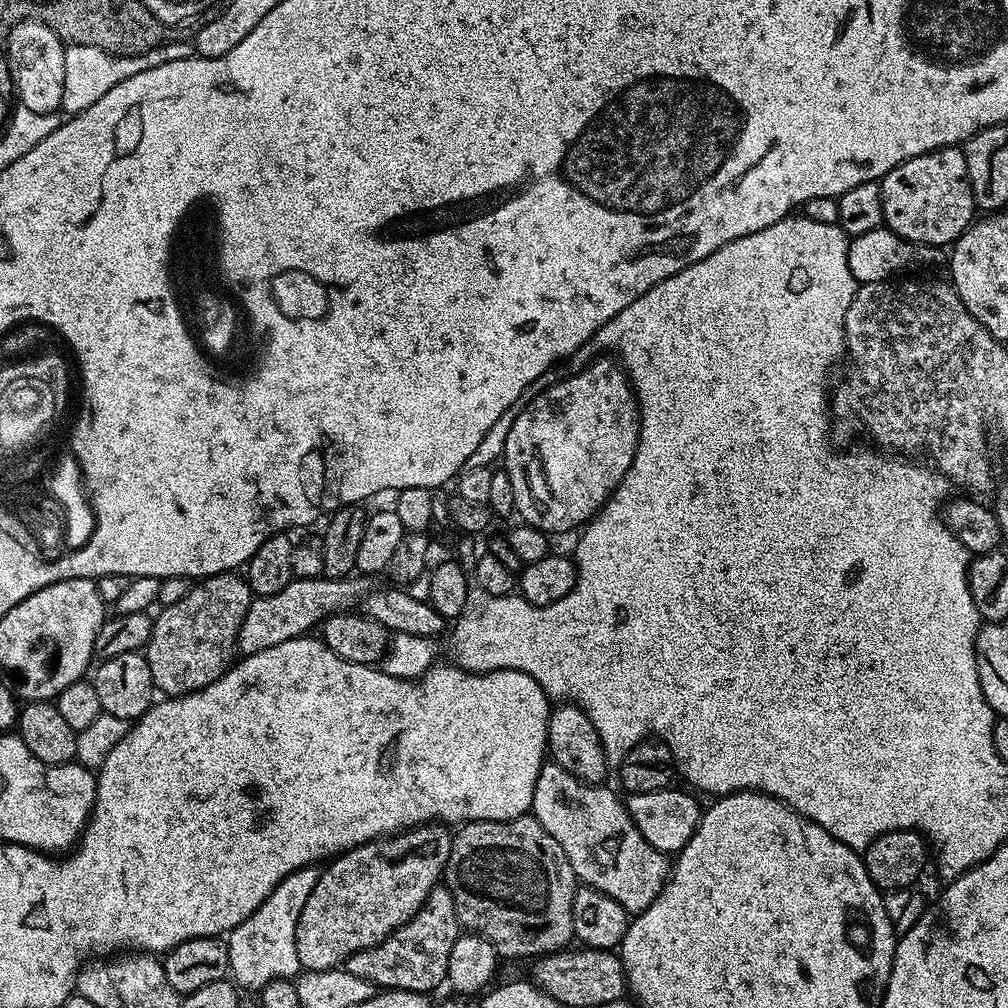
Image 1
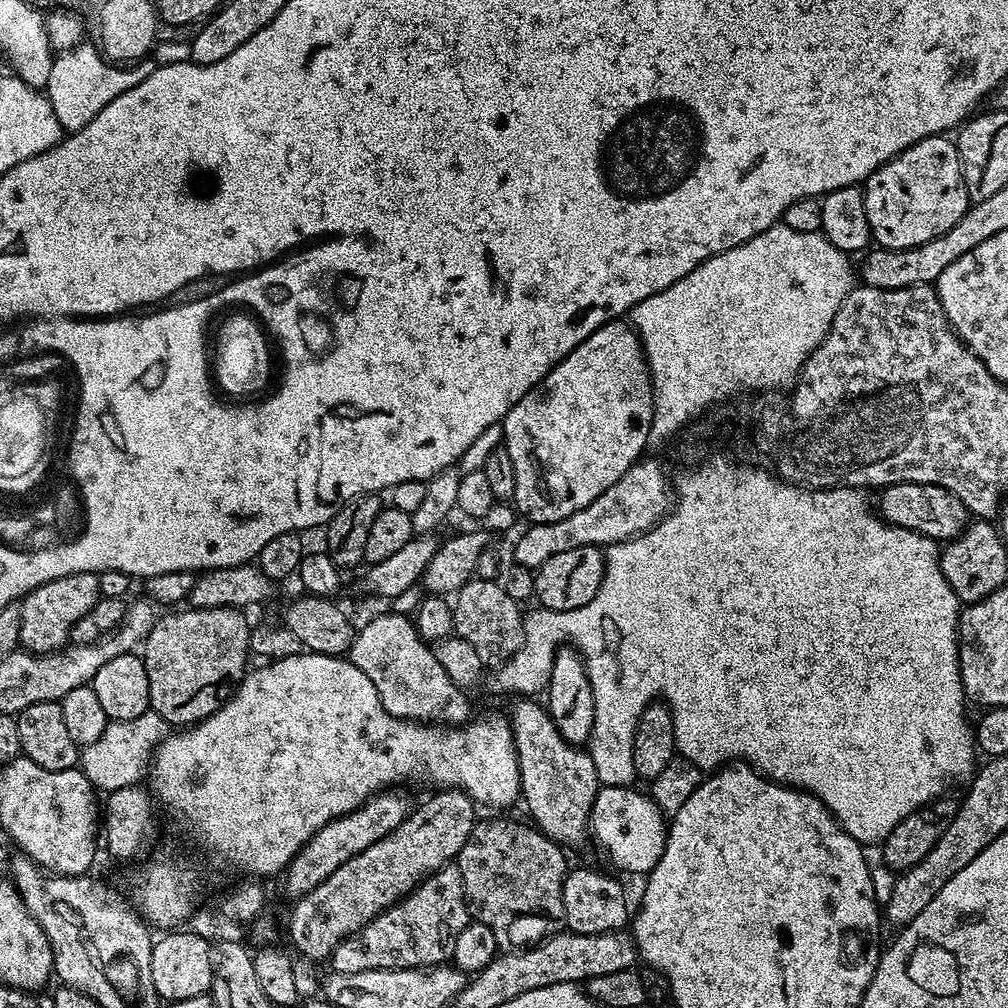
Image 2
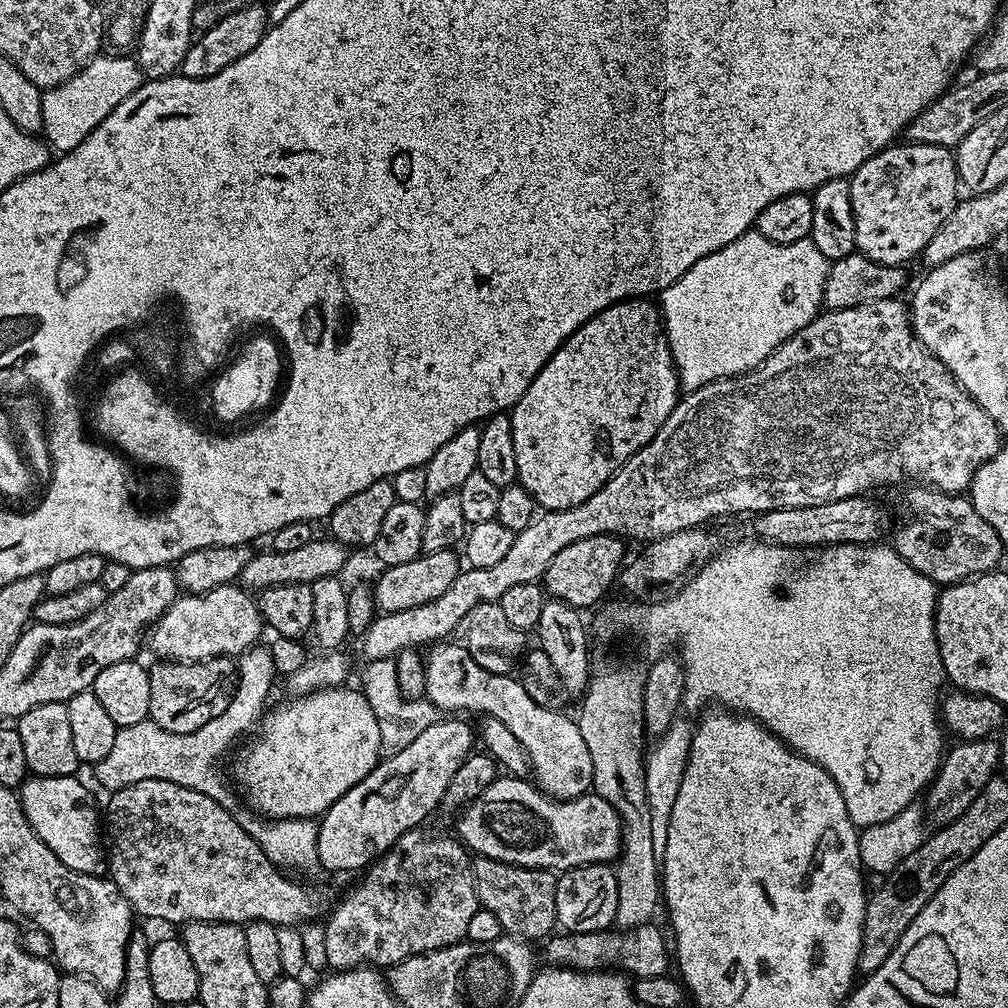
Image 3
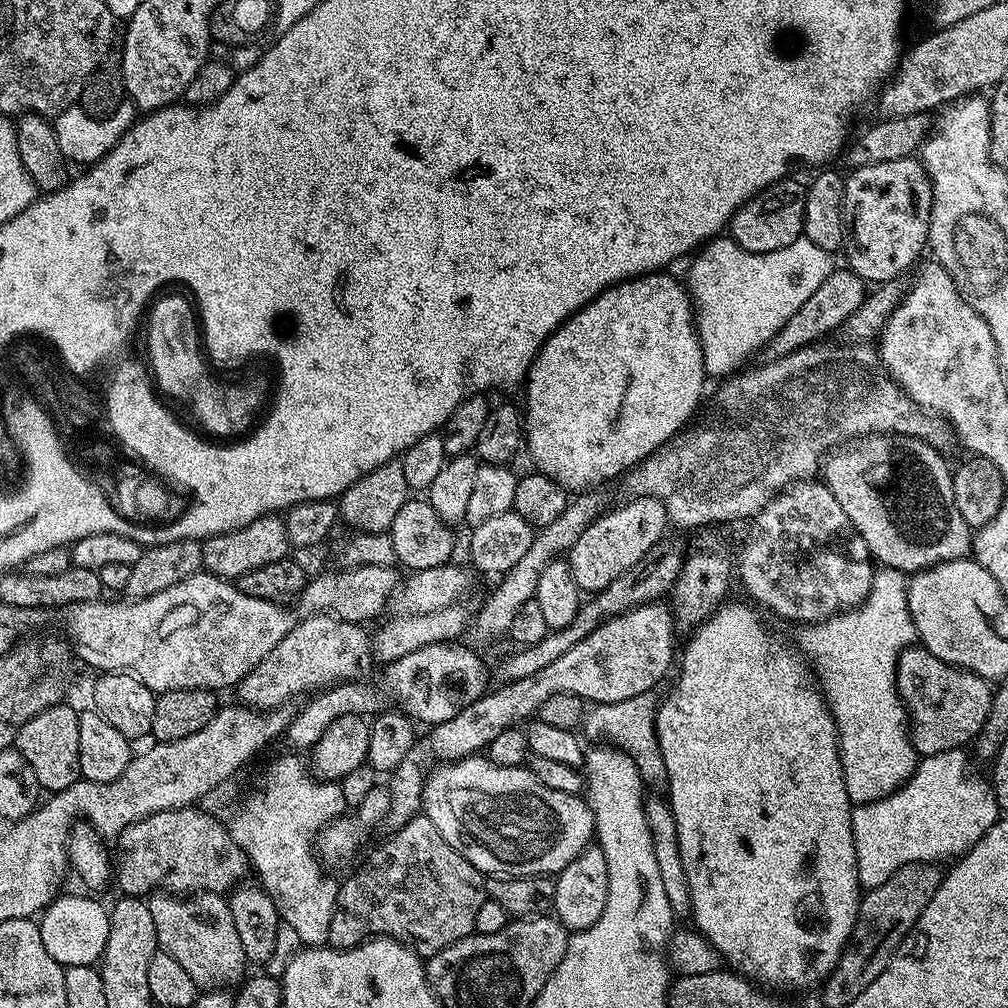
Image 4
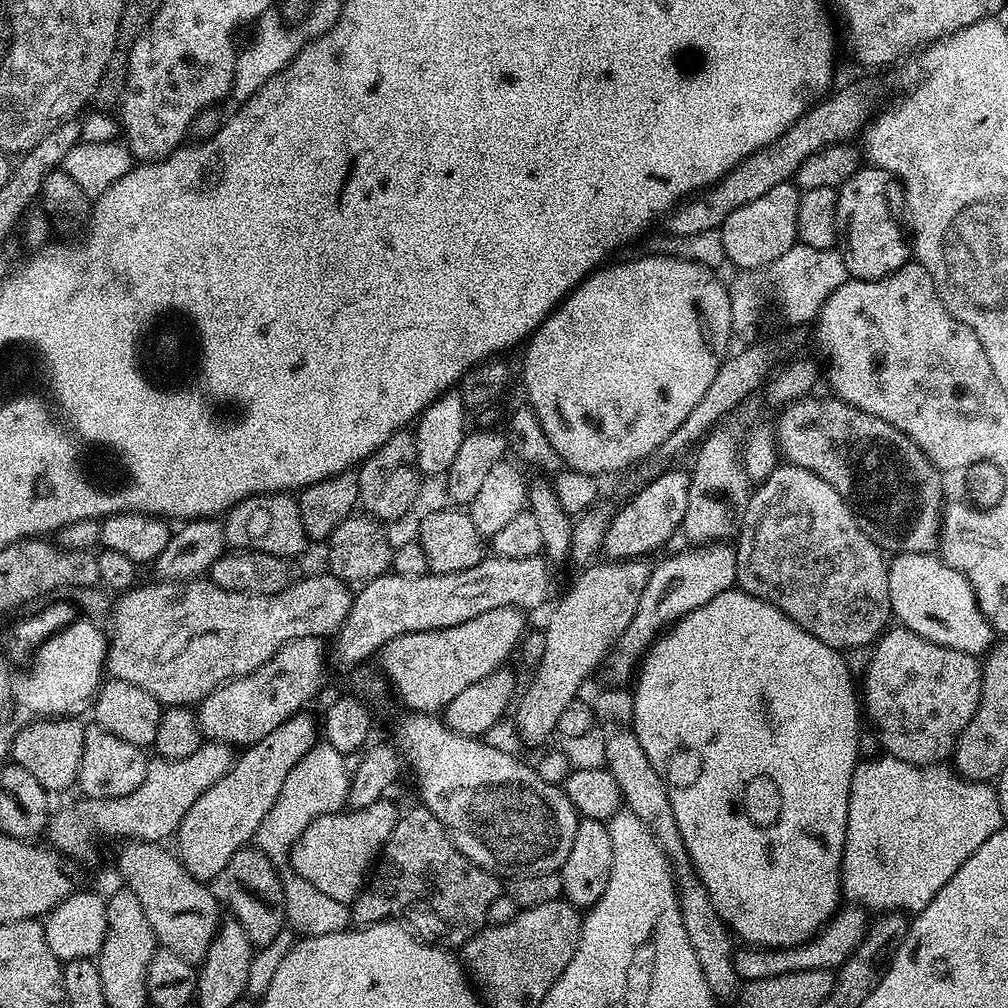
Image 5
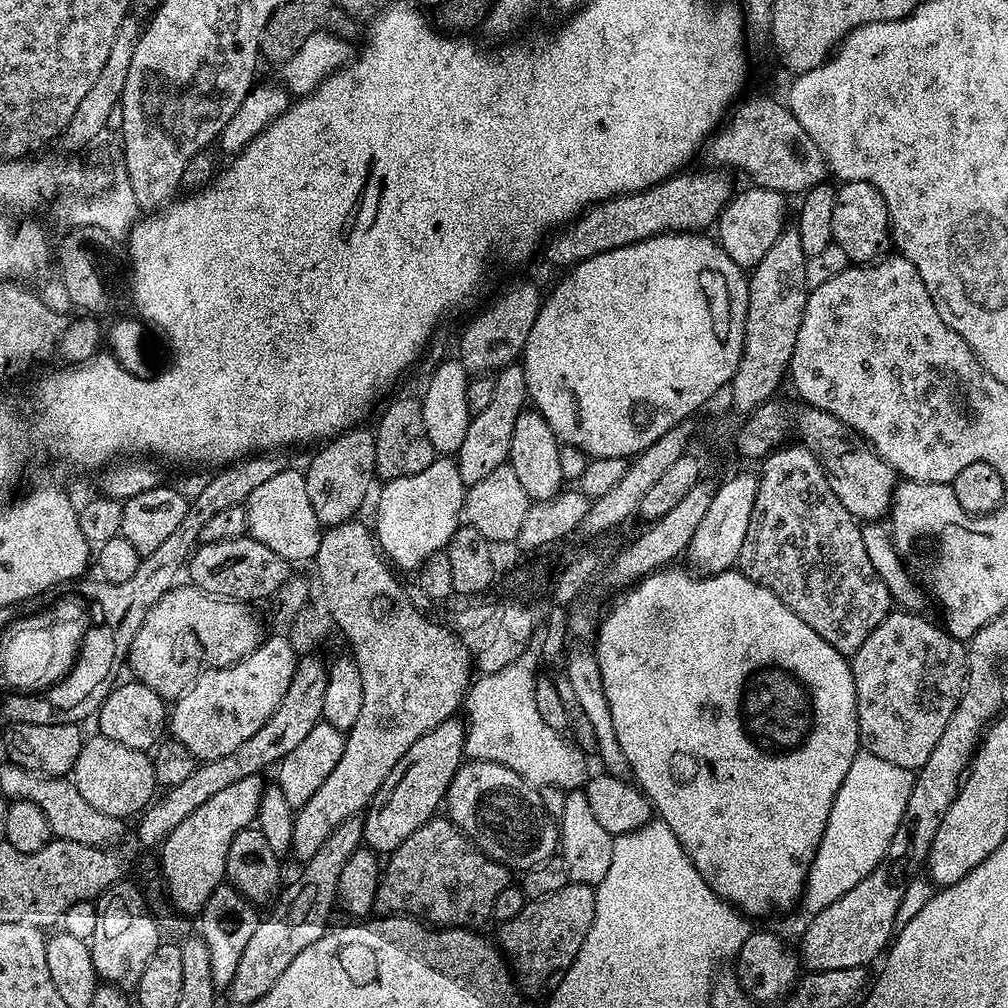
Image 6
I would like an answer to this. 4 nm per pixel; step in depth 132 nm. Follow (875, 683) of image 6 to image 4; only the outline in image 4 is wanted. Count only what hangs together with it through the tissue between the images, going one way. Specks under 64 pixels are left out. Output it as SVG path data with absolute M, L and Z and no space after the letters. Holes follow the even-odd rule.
M922 646L904 648L896 663L896 693L904 703L908 735L921 757L971 745L992 712L993 691L993 685L978 674L957 668L955 664L948 664L942 658L930 654Z

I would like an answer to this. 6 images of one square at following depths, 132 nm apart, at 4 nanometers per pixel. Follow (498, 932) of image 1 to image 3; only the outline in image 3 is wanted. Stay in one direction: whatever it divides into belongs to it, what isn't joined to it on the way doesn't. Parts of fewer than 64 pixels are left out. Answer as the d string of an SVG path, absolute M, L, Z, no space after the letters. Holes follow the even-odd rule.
M476 856L472 860L472 881L479 907L494 914L507 935L525 942L540 942L557 927L557 877L551 871Z

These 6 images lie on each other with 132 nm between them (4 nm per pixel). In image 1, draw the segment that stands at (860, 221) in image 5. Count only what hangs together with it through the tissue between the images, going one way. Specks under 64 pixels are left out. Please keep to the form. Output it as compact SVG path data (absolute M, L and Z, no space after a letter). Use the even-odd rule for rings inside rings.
M959 147L940 148L936 152L927 152L918 158L910 158L890 170L879 181L882 190L882 210L884 224L894 234L915 244L933 246L951 245L973 223L972 212L977 211L976 201L972 199L972 187L968 181L966 158Z

